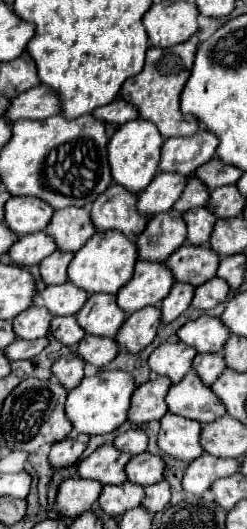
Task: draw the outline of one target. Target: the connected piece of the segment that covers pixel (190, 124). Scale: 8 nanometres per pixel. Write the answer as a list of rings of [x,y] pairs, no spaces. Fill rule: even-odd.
[[[190,38],[184,44],[172,46],[172,48],[148,48],[146,52],[146,64],[144,70],[128,82],[124,82],[120,98],[128,104],[132,104],[140,118],[150,120],[156,124],[160,130],[162,138],[174,138],[174,136],[192,136],[198,128],[198,122],[192,116],[184,116],[180,112],[180,92],[184,82],[190,76],[190,68],[194,62],[194,52],[196,52],[196,38]]]

